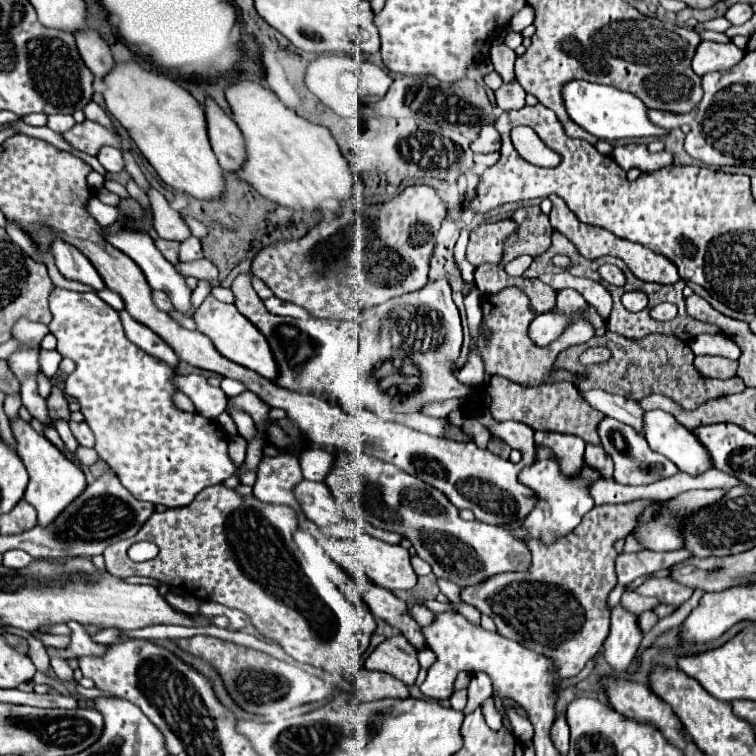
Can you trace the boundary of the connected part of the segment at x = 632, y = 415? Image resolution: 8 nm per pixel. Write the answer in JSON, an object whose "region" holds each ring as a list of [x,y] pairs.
{"region":[[[585,391],[583,397],[589,401],[591,407],[599,409],[601,413],[605,413],[607,417],[613,417],[617,421],[623,421],[631,427],[635,427],[637,433],[643,433],[643,415],[645,411],[641,409],[641,405],[635,399],[623,397],[623,395],[611,395],[605,391]]]}

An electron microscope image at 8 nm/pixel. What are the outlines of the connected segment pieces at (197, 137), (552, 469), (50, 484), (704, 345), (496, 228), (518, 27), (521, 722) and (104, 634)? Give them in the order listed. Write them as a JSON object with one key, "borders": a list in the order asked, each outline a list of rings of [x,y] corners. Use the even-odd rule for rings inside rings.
{"borders":[[[[135,61],[115,65],[103,83],[107,111],[127,129],[139,151],[169,187],[199,201],[223,199],[225,177],[209,147],[205,111],[187,89],[165,75],[143,69]]],[[[537,449],[537,463],[531,467],[525,467],[519,475],[519,481],[527,487],[531,487],[537,497],[541,499],[537,503],[537,507],[529,513],[529,517],[523,521],[523,529],[527,531],[527,535],[531,539],[539,539],[545,545],[553,545],[557,539],[561,539],[563,535],[567,535],[569,531],[573,531],[579,523],[581,517],[593,509],[593,499],[589,497],[589,493],[585,491],[585,487],[593,481],[599,479],[599,473],[589,469],[587,465],[583,467],[581,477],[577,479],[569,479],[565,475],[559,473],[559,467],[555,463],[555,459],[551,457],[551,453],[547,449]]],[[[23,419],[13,421],[11,429],[17,439],[17,453],[29,473],[25,501],[37,509],[39,525],[47,527],[49,523],[53,523],[53,519],[57,519],[57,515],[61,515],[61,511],[65,511],[65,507],[69,507],[69,503],[73,503],[73,499],[77,499],[77,495],[81,495],[81,491],[85,491],[85,475],[73,461],[69,461],[53,443],[49,443]]],[[[699,335],[689,343],[695,355],[721,355],[727,359],[739,359],[739,347],[727,335]]],[[[511,217],[499,219],[495,223],[479,225],[471,233],[471,239],[467,245],[467,259],[476,267],[483,263],[500,263],[503,243],[516,232],[517,228],[518,224]]],[[[527,5],[527,7],[523,7],[519,13],[515,13],[513,15],[513,19],[509,21],[509,29],[513,29],[513,31],[523,31],[527,25],[531,25],[533,23],[533,7],[531,5]]],[[[514,706],[508,708],[507,714],[513,727],[514,736],[522,743],[532,740],[534,729],[528,718],[518,715]]],[[[108,628],[92,636],[91,639],[98,644],[109,645],[117,639],[119,632],[117,628]]]]}

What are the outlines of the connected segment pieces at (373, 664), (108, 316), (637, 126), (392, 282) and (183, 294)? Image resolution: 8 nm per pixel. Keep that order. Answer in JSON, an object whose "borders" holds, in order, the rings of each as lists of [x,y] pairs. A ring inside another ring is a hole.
{"borders":[[[[403,635],[389,637],[377,645],[375,651],[367,657],[365,667],[389,673],[405,685],[413,685],[421,669],[417,661],[417,649]]],[[[53,287],[49,307],[53,313],[49,331],[57,337],[57,351],[63,357],[73,359],[77,365],[65,381],[65,391],[81,405],[85,423],[95,433],[95,451],[119,477],[125,489],[141,501],[165,507],[183,507],[189,505],[201,489],[223,483],[237,471],[237,465],[231,461],[227,451],[229,441],[217,425],[201,413],[187,413],[175,405],[173,395],[179,391],[175,379],[181,373],[135,347],[127,339],[121,321],[113,321],[115,313],[111,307],[107,311],[107,307],[95,307],[95,301],[79,301],[77,291],[61,287]]],[[[569,81],[563,89],[563,99],[569,117],[597,139],[615,141],[615,139],[635,139],[635,137],[665,137],[671,133],[669,129],[651,123],[647,107],[645,103],[641,103],[641,99],[637,99],[637,95],[621,91],[617,87],[587,83],[587,81]]],[[[411,185],[393,201],[383,205],[363,205],[363,255],[353,273],[357,281],[357,303],[361,307],[373,307],[385,303],[403,293],[421,289],[427,283],[429,257],[435,245],[435,235],[445,215],[445,205],[439,193],[425,185]],[[385,275],[385,279],[381,279]]],[[[119,231],[119,233],[111,233],[109,237],[105,237],[113,247],[121,249],[125,255],[129,255],[145,273],[151,289],[161,289],[169,295],[173,307],[181,313],[191,313],[193,309],[193,303],[191,303],[191,289],[189,285],[185,283],[185,279],[175,271],[175,267],[161,255],[161,251],[155,247],[153,239],[147,235],[147,233],[137,233],[137,231]]]]}

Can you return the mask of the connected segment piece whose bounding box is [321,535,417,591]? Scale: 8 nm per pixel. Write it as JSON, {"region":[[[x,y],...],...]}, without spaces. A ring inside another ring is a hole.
{"region":[[[361,535],[357,539],[343,539],[343,541],[333,539],[333,545],[331,547],[329,547],[329,539],[327,539],[327,541],[321,541],[321,545],[325,547],[327,553],[331,549],[331,551],[335,551],[335,557],[339,555],[339,561],[337,563],[341,567],[343,567],[343,561],[349,561],[351,559],[349,563],[359,565],[373,583],[377,583],[379,587],[385,587],[389,591],[395,591],[395,589],[411,589],[417,583],[417,575],[415,575],[415,571],[411,567],[409,551],[405,547],[401,547],[401,545],[389,545],[389,543],[385,543],[381,539],[375,539],[371,535]]]}

